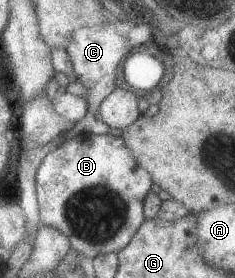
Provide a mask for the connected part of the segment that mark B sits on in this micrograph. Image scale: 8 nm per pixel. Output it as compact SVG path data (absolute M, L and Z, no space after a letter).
M84 131L66 139L53 151L44 151L35 174L35 191L39 207L39 224L53 227L69 240L70 249L94 258L96 255L118 253L131 241L137 228L144 222L143 200L151 191L151 177L139 167L123 139L111 134L91 134Z

